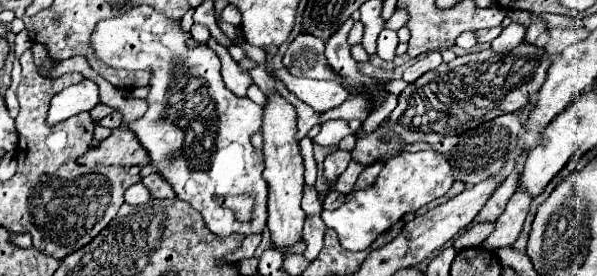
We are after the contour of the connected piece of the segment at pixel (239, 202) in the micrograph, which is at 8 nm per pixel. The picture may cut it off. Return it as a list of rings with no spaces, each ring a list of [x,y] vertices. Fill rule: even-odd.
[[[228,197],[226,207],[236,211],[236,217],[240,217],[240,221],[248,221],[252,215],[252,199],[250,197]]]

